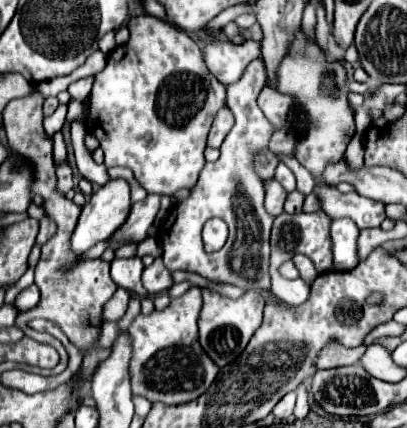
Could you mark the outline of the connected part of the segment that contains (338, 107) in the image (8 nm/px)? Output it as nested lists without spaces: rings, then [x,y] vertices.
[[[301,31],[297,33],[293,53],[289,53],[289,57],[281,63],[277,91],[295,95],[297,103],[309,109],[313,127],[309,129],[307,137],[299,139],[295,157],[303,167],[309,169],[309,173],[317,173],[319,177],[329,161],[337,161],[337,157],[343,157],[349,143],[349,135],[355,131],[355,113],[347,101],[345,89],[345,69],[341,63],[327,63],[327,57],[317,47],[317,43],[309,43]]]

